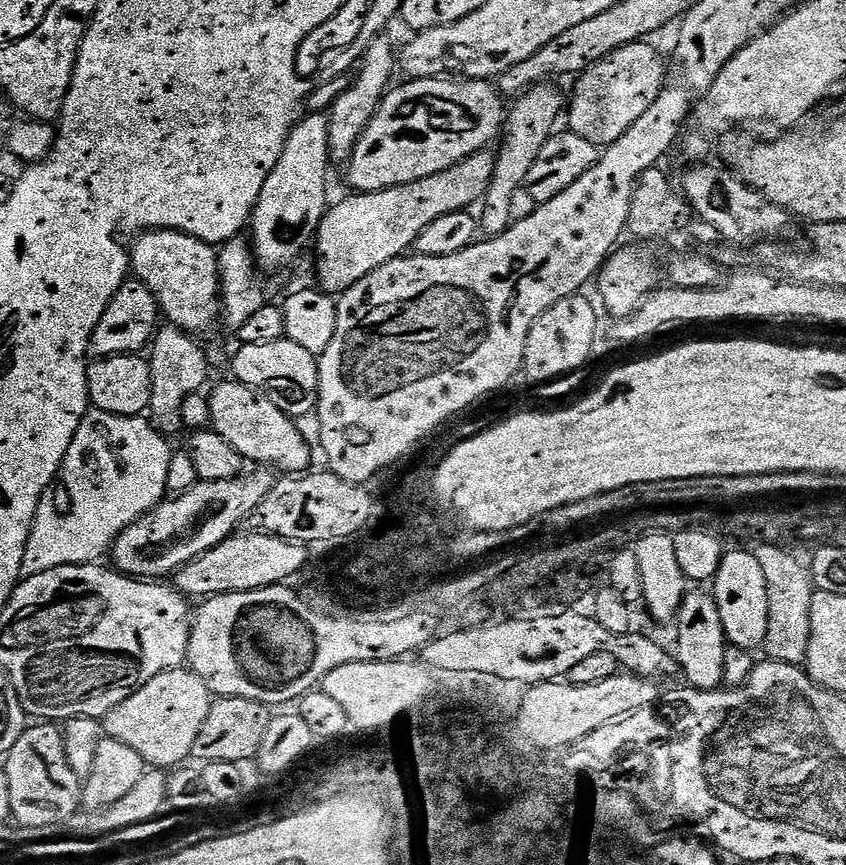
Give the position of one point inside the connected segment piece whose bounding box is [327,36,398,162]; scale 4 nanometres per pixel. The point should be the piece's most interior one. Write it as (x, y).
(349, 115)

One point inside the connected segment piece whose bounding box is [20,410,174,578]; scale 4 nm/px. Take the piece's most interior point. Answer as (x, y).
(115, 471)

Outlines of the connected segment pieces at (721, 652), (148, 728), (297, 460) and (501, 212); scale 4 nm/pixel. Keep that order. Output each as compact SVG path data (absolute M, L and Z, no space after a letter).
M711 591L685 592L674 627L676 627L674 655L679 664L679 671L688 679L685 681L700 692L717 691L724 684L726 650L730 645L722 630L722 618L718 614L718 602L715 595Z
M181 666L169 672L158 674L158 678L150 678L146 686L142 686L126 702L114 706L102 718L102 732L107 739L126 742L130 750L138 750L145 765L156 770L172 770L183 765L187 756L193 755L194 738L198 738L198 730L202 730L202 722L206 722L206 714L210 714L214 693L208 689L206 682L197 672Z
M228 378L225 384L218 385L210 392L208 402L211 431L226 438L226 442L230 442L230 446L234 446L245 461L252 463L253 460L256 466L281 468L280 472L284 474L300 474L308 468L306 466L312 460L312 452L303 434L296 429L297 421L278 410L278 406L274 406L274 402L270 402L270 398L261 392L255 392L235 378Z
M555 83L536 84L529 88L523 96L515 101L516 104L507 109L503 136L499 141L500 152L495 153L496 166L488 192L484 195L480 212L480 228L485 237L500 236L513 224L510 218L510 198L519 188L525 187L530 174L530 166L534 166L534 158L542 151L542 146L557 131L556 119L561 119L566 108L566 96L556 89Z

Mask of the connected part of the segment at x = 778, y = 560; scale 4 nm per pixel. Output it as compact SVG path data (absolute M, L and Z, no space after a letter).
M760 544L755 549L758 566L766 577L766 598L768 599L768 625L762 648L767 659L783 664L803 665L808 658L810 634L810 602L814 585L809 569L804 568L787 552L787 547L778 544Z

